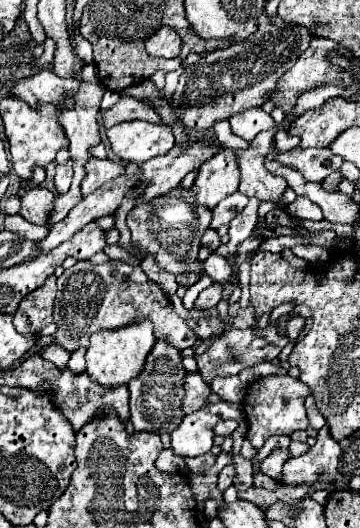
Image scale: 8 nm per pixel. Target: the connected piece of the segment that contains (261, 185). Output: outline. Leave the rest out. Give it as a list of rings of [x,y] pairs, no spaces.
[[[276,128],[262,132],[262,138],[254,138],[248,148],[232,150],[236,154],[236,162],[240,168],[240,186],[238,190],[246,196],[256,196],[258,200],[280,200],[286,190],[286,180],[272,176],[264,160],[270,152],[270,142],[276,134]]]

